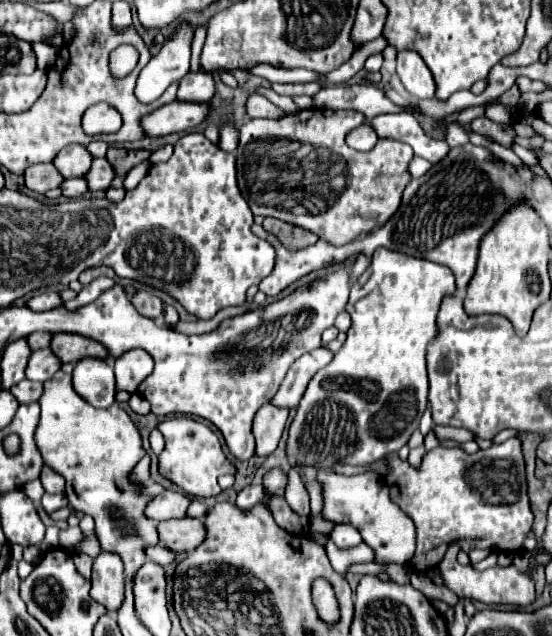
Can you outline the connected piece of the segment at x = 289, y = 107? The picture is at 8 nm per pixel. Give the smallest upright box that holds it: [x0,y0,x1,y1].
[257,88,301,114]

